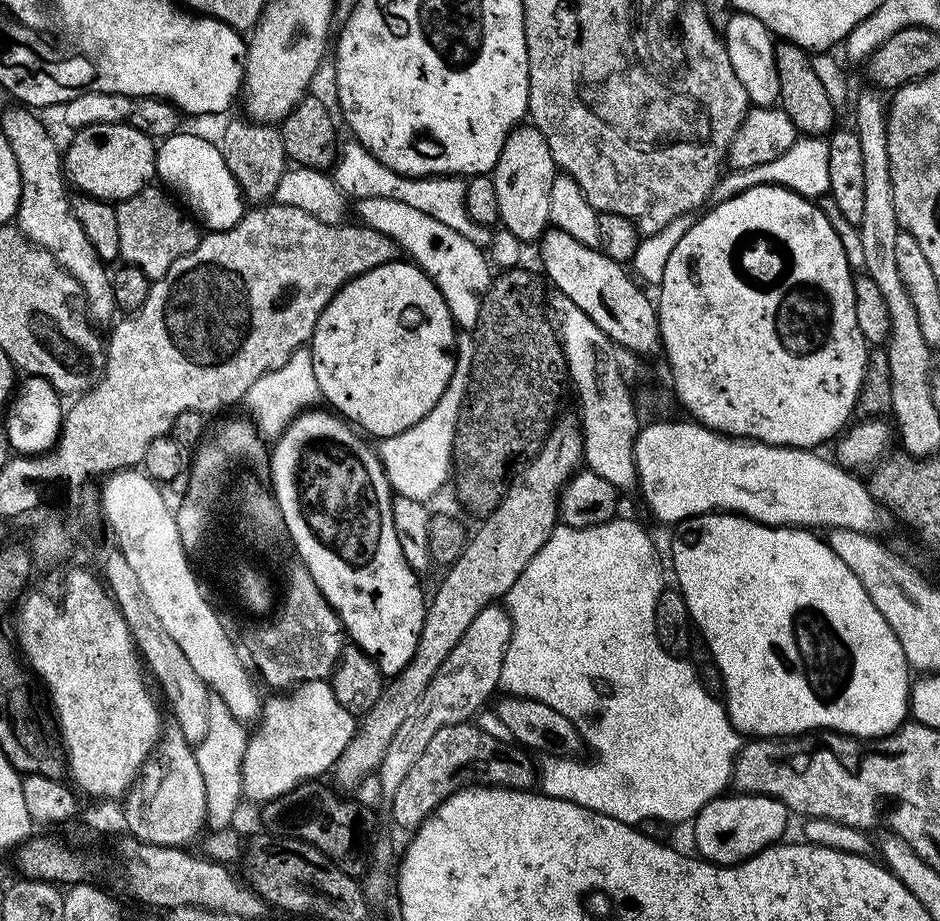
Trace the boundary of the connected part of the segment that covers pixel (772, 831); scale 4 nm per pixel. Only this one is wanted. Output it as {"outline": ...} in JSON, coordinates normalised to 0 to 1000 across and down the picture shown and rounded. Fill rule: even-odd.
{"outline":[[[767,862],[756,869],[738,887],[735,896],[736,903],[740,907],[739,924],[748,933],[767,940],[786,938],[788,934],[796,934],[814,921],[822,920],[833,909],[834,898],[840,888],[838,876],[830,869],[818,864],[774,863]]]}

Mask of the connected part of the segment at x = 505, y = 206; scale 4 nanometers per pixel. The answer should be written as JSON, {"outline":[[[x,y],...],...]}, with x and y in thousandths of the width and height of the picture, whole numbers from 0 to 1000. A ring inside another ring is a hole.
{"outline":[[[565,137],[546,139],[536,151],[534,167],[521,190],[530,210],[534,248],[549,255],[554,263],[573,262],[585,243],[585,202],[589,202],[589,193],[594,190],[581,150]]]}

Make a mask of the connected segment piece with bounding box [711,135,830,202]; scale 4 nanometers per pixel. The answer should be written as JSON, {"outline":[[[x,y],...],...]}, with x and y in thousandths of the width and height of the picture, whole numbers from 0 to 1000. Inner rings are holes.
{"outline":[[[852,147],[831,170],[814,179],[802,180],[791,186],[776,186],[767,190],[762,204],[757,207],[756,216],[765,219],[784,213],[786,208],[798,206],[807,200],[827,200],[830,204],[839,204],[851,213],[873,215],[881,212],[883,202],[883,163],[880,151],[870,148]]]}

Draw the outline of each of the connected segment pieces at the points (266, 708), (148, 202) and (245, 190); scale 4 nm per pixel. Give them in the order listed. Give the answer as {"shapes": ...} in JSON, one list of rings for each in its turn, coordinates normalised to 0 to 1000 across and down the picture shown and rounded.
{"shapes":[[[[331,738],[310,748],[305,754],[290,756],[294,756],[290,760],[280,761],[279,772],[271,787],[272,796],[269,794],[265,798],[262,819],[255,833],[260,850],[259,863],[265,870],[284,871],[303,864],[320,851],[340,845],[336,843],[343,841],[345,837],[346,841],[356,831],[364,814],[368,814],[379,795],[380,779],[373,777],[368,767],[364,767],[360,758],[355,758],[355,749],[349,738]]],[[[159,202],[122,223],[128,282],[151,293],[162,306],[170,304],[189,280],[211,268],[215,257],[214,249],[209,249],[210,240],[178,207],[174,208]]],[[[247,128],[233,161],[261,218],[269,217],[267,220],[276,224],[293,214],[296,193],[300,193],[309,178],[304,163],[301,162],[297,138],[273,135],[263,128]]]]}

